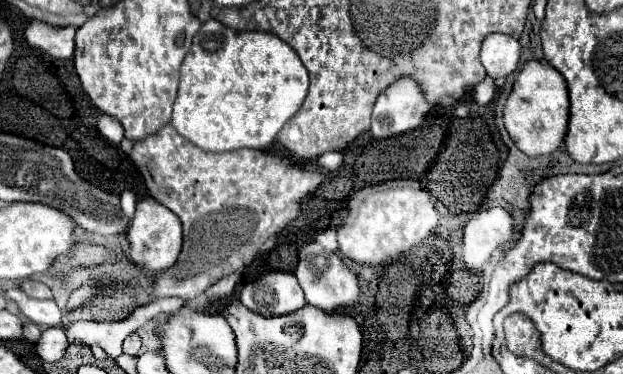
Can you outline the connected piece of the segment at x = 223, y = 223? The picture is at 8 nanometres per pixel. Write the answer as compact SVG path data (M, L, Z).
M171 124L163 126L157 134L135 142L129 158L141 172L149 194L159 204L177 214L183 222L183 250L179 254L179 260L173 268L161 272L153 282L153 290L159 298L179 296L191 300L215 280L247 268L257 256L263 242L293 222L301 210L301 200L323 182L319 172L299 170L287 158L263 150L243 148L221 154L203 152L201 148L181 138Z

